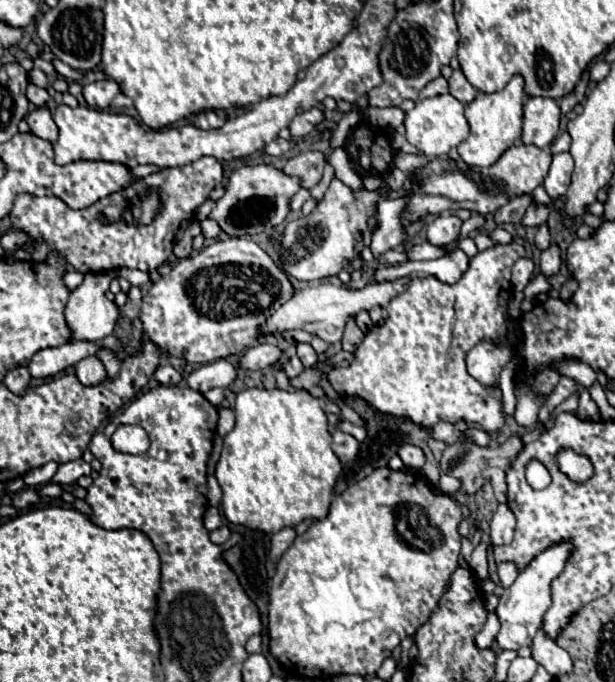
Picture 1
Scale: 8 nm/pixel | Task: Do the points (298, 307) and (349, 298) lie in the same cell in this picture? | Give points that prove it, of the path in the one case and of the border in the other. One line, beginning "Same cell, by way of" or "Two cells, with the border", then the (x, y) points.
Same cell, by way of (320, 303)

